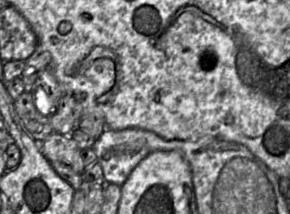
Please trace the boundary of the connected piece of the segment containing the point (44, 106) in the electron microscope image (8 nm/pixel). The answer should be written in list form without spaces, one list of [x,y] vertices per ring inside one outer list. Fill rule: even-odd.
[[[49,68],[37,72],[32,94],[36,109],[47,117],[55,113],[60,99],[64,96],[55,75]]]

